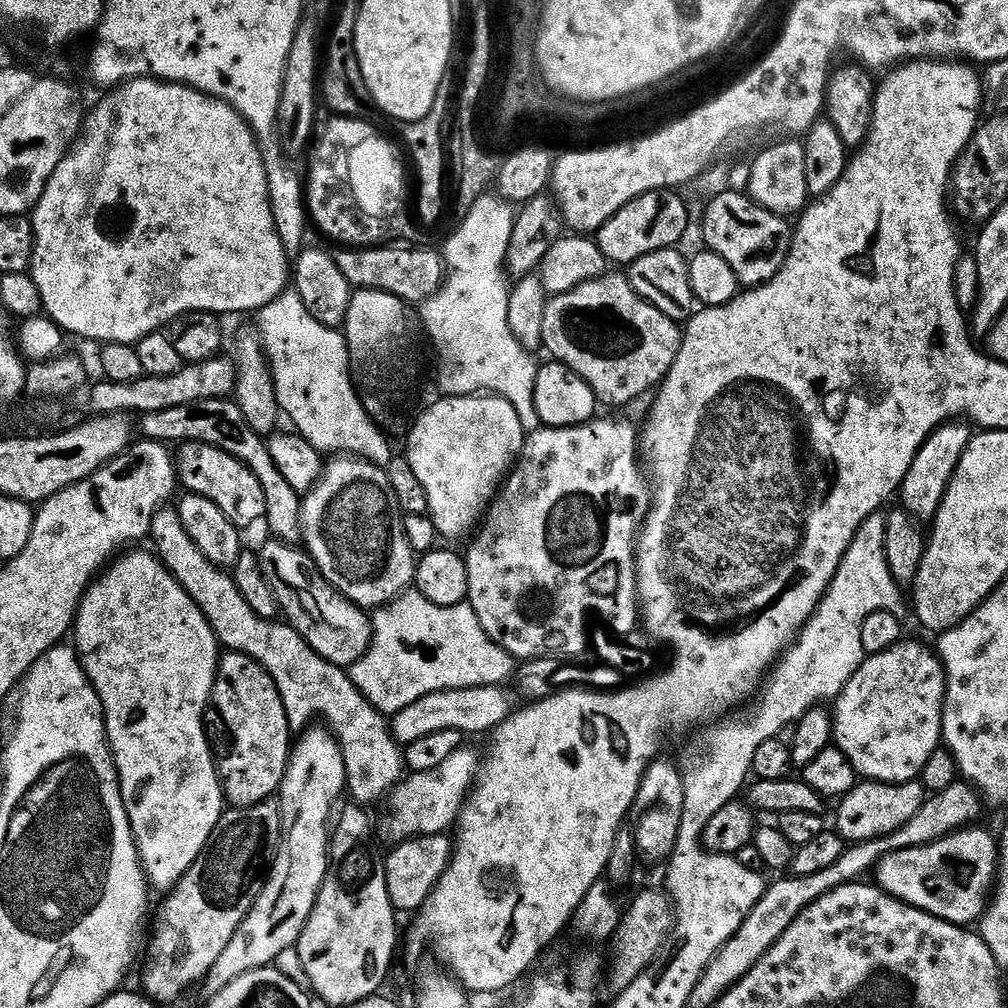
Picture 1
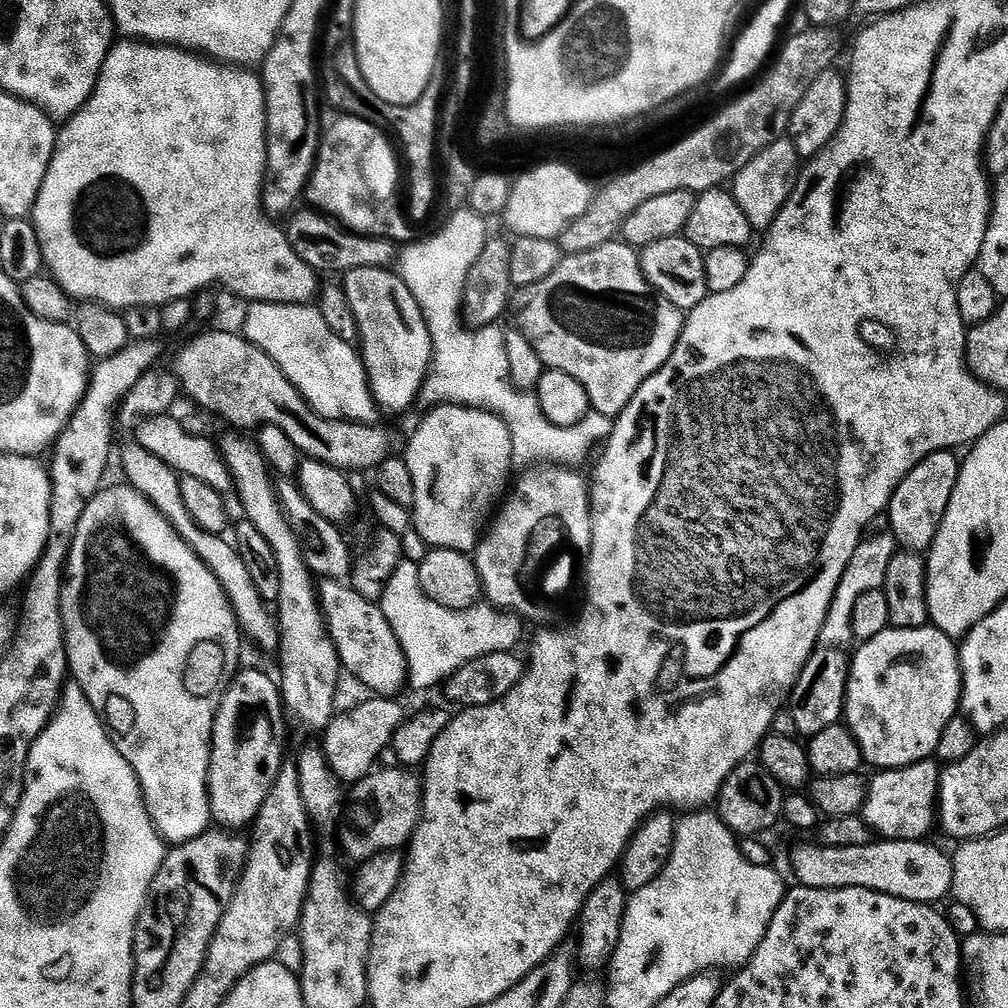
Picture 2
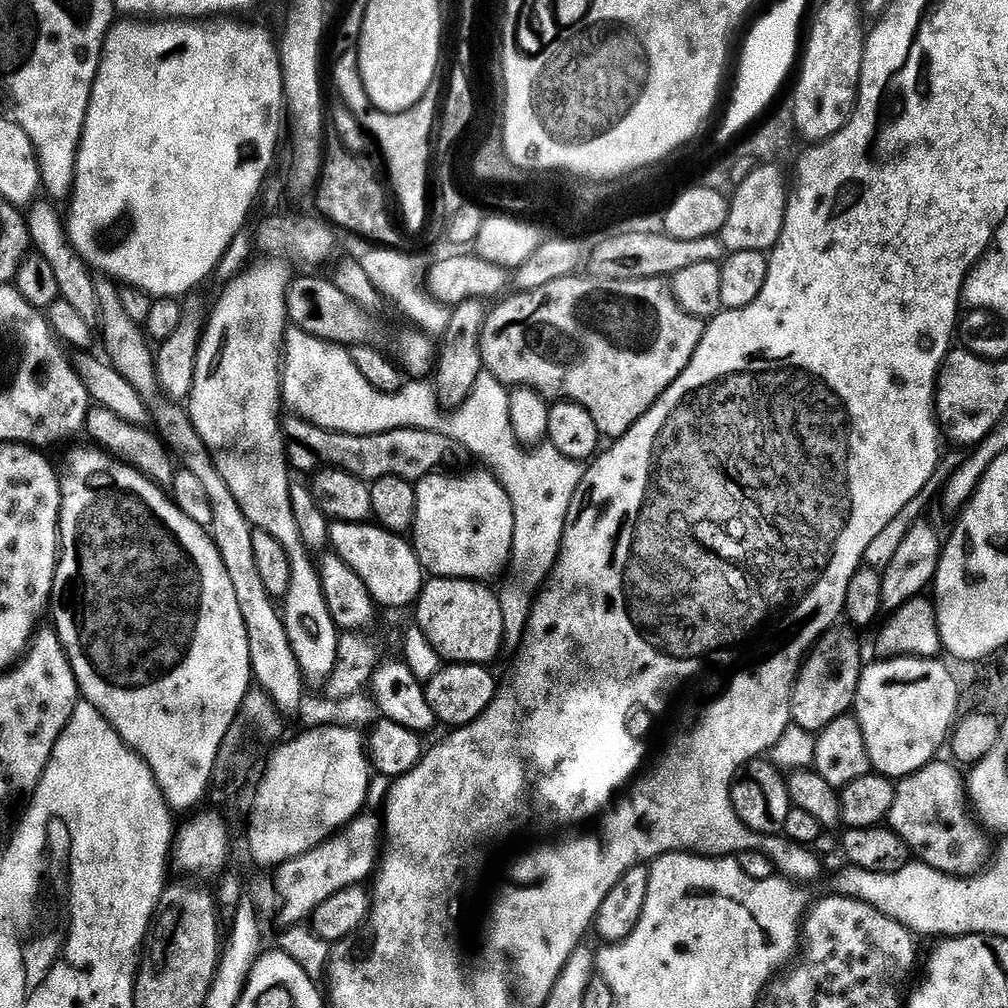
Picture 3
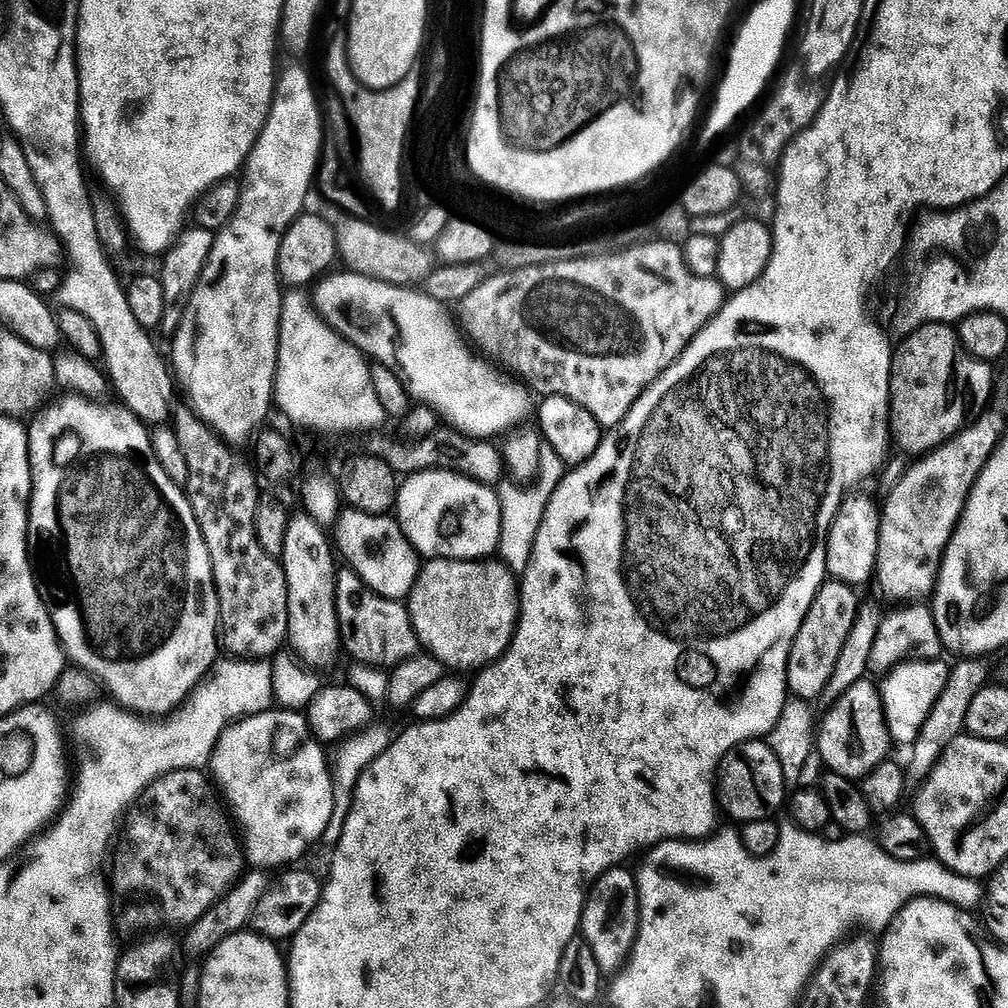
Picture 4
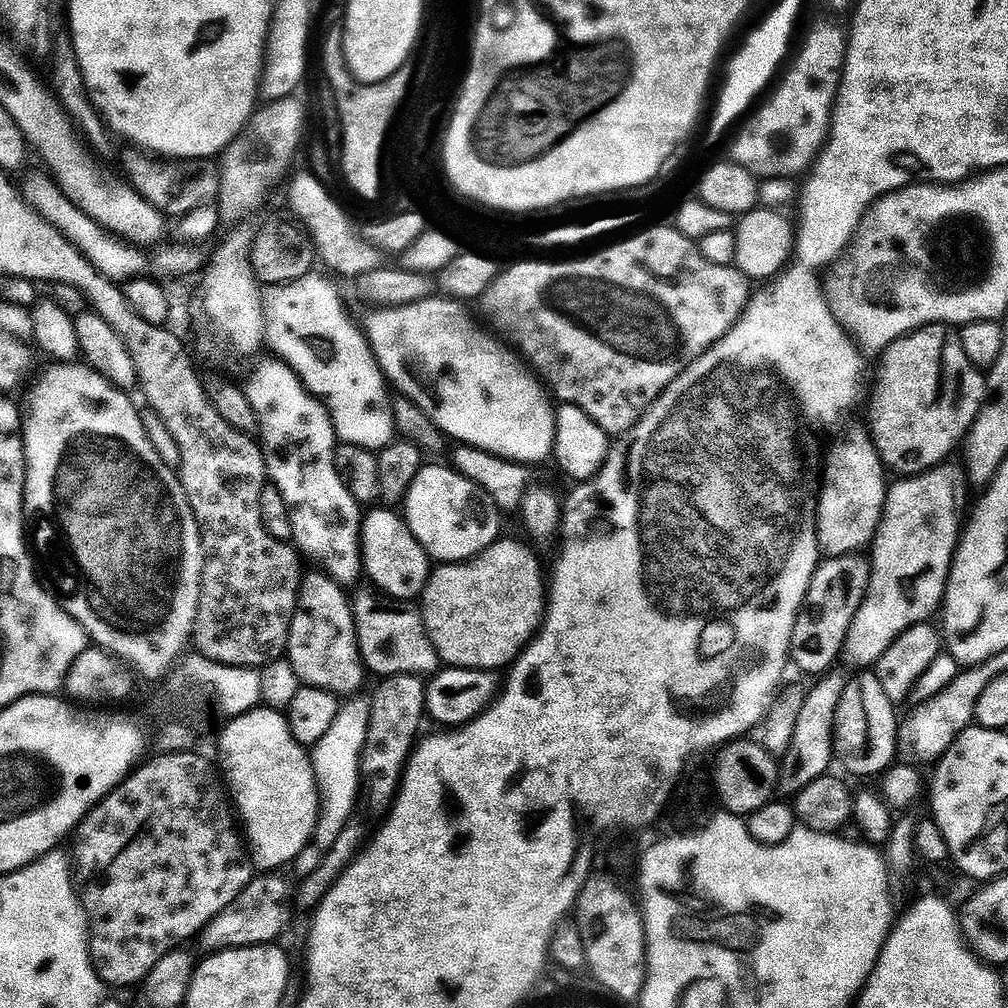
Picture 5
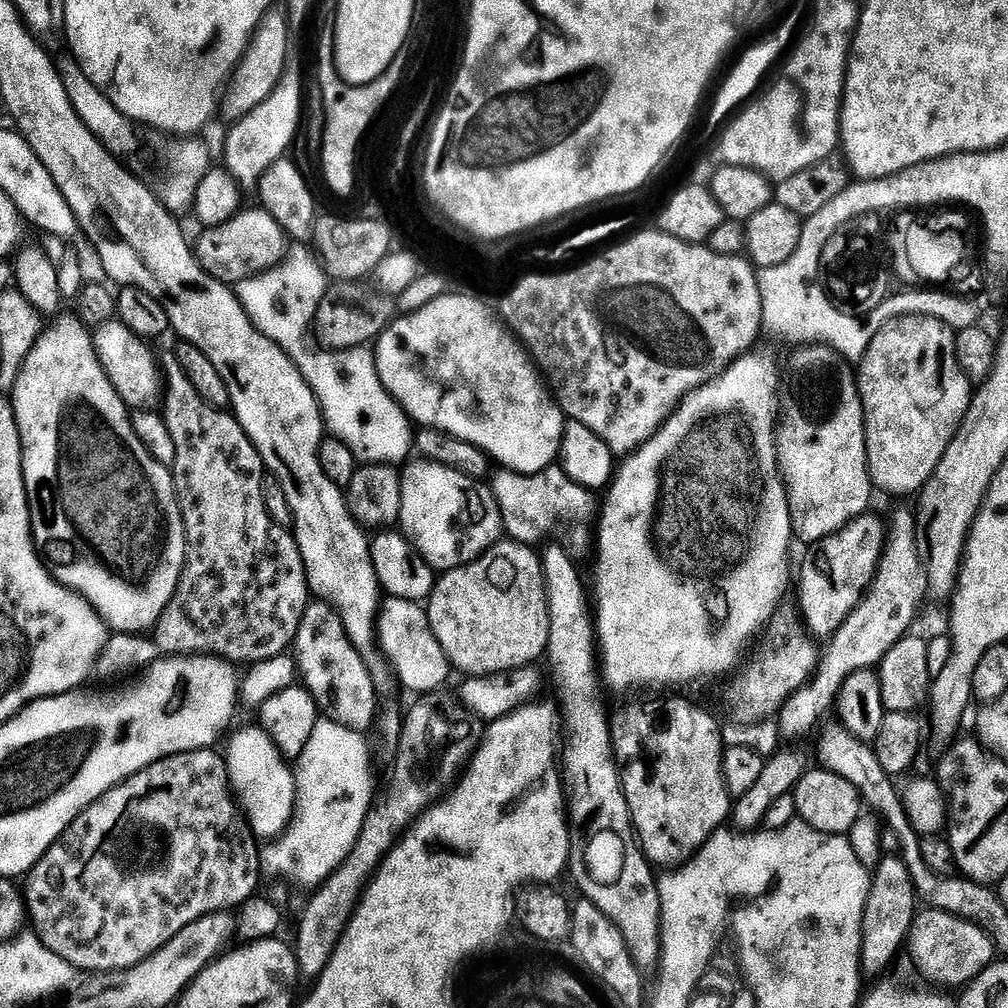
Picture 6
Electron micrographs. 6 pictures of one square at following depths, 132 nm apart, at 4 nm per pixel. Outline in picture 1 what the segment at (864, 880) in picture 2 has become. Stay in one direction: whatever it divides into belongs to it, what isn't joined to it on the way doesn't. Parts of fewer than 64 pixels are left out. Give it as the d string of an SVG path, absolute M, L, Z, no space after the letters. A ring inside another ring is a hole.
M965 826L944 835L939 840L928 843L918 842L913 848L900 848L897 852L895 850L885 852L874 868L875 883L885 892L889 892L895 900L921 908L923 912L928 912L931 916L948 920L951 924L975 925L984 914L986 901L994 888L998 867L997 837L991 836L984 828L976 827L978 826Z

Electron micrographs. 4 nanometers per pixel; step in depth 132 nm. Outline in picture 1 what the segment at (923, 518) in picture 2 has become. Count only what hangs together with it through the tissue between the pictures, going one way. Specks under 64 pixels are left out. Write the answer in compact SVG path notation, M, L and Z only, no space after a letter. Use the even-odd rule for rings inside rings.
M944 422L935 427L918 446L907 472L899 483L901 507L913 517L922 516L929 519L940 508L941 498L944 497L948 483L956 470L957 462L972 437L971 431L968 432L958 424L961 423Z

